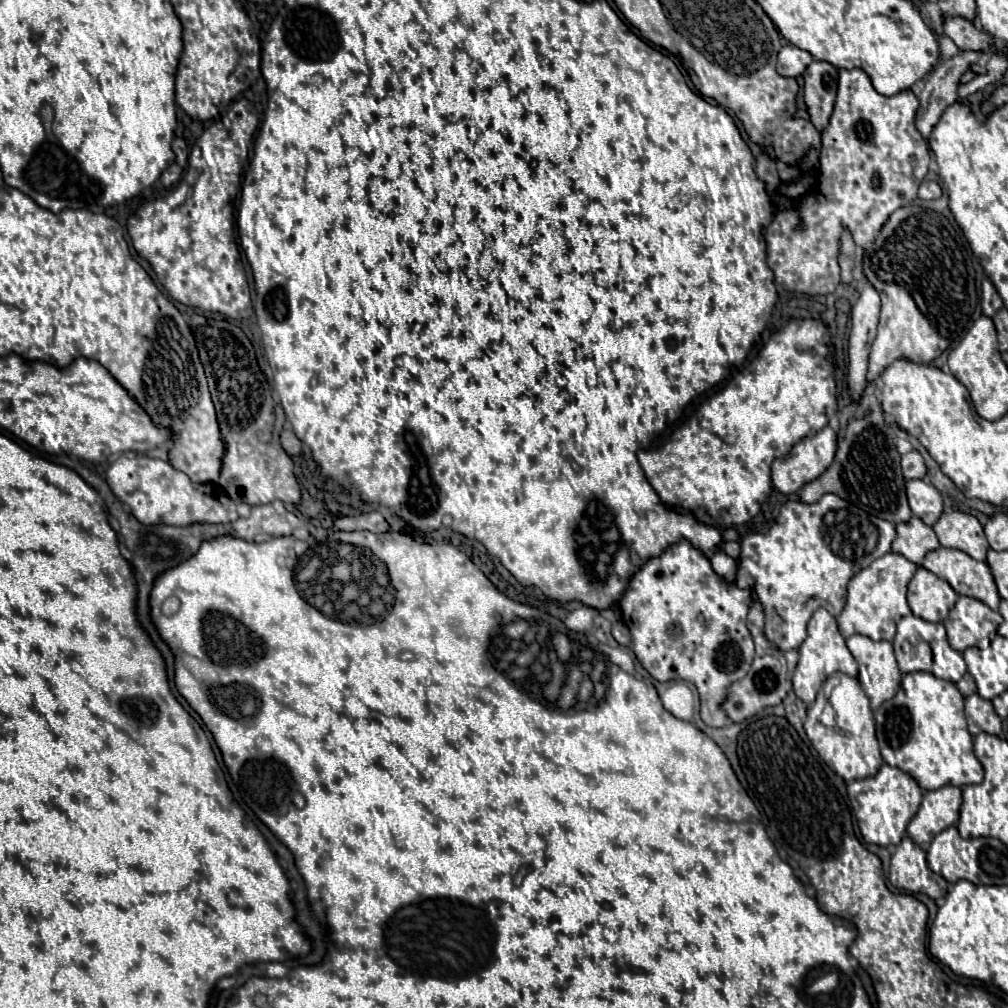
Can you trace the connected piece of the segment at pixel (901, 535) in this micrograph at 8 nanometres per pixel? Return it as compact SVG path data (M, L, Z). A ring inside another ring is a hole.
M912 517L908 523L896 525L896 541L892 543L892 551L904 555L908 561L922 565L928 551L940 547L940 541L932 527L924 525L918 517Z

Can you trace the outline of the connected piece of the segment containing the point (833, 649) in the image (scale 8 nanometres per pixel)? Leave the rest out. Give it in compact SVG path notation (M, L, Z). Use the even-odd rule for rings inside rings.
M820 607L812 619L808 621L808 637L806 641L800 645L800 659L792 677L794 683L794 693L804 701L804 703L814 703L822 683L832 675L832 673L846 673L850 677L856 677L856 661L852 657L852 653L848 653L848 647L844 643L844 637L838 631L838 623L836 619L824 609Z

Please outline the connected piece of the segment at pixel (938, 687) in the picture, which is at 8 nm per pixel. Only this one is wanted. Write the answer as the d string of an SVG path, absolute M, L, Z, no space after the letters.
M908 673L896 697L878 709L874 719L884 761L912 775L922 789L982 783L984 769L974 755L972 735L966 729L964 697L954 683L940 681L932 673Z

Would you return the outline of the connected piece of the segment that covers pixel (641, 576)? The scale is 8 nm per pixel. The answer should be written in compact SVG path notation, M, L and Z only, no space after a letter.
M680 539L670 545L662 555L648 559L630 579L628 589L620 599L622 621L628 625L632 633L634 653L644 665L644 669L658 681L684 679L696 685L700 695L700 717L710 727L728 725L728 715L722 709L726 701L728 687L734 681L740 681L754 659L754 643L752 635L746 627L746 615L752 605L752 591L740 589L736 581L726 581L714 573L710 559L696 549L688 539Z

